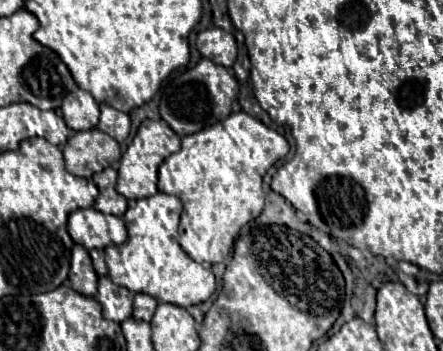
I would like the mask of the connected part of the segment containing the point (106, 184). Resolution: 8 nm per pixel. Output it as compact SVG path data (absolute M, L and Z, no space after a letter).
M106 168L104 172L94 176L94 184L98 184L98 200L94 204L96 210L104 214L114 214L114 216L124 216L126 212L126 198L116 192L116 170Z

